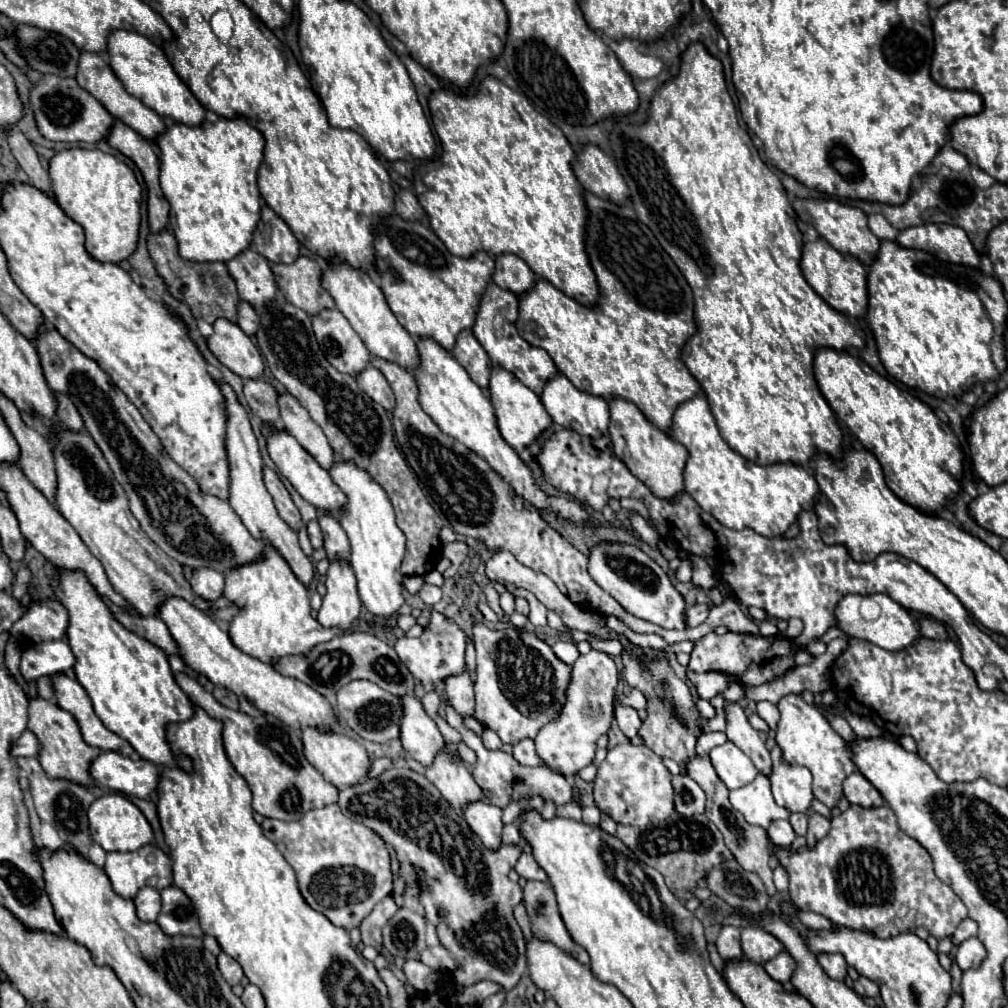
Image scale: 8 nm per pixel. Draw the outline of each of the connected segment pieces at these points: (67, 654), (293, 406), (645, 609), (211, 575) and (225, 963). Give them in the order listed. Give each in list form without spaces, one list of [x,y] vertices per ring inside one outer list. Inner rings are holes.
[[[65,640],[31,642],[21,648],[21,674],[25,680],[37,680],[45,674],[57,674],[69,670],[75,664],[73,652]]]
[[[289,392],[279,394],[277,404],[279,404],[281,420],[283,420],[283,426],[287,428],[287,432],[293,434],[297,438],[297,442],[327,470],[333,464],[335,456],[333,456],[333,450],[331,450],[323,430],[309,418],[309,412]]]
[[[601,540],[589,552],[589,574],[629,614],[663,628],[685,628],[683,596],[673,588],[665,570],[641,548],[633,544]]]
[[[195,568],[191,576],[193,592],[205,600],[217,600],[223,594],[223,574],[213,568]]]
[[[221,952],[221,954],[217,956],[217,964],[219,964],[219,970],[221,970],[223,978],[225,978],[231,986],[235,986],[235,984],[241,982],[243,970],[241,970],[241,966],[239,966],[237,960],[233,960],[231,956],[227,956],[225,952]]]

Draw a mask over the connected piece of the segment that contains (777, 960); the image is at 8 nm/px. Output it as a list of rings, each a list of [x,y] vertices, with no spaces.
[[[783,950],[781,954],[777,954],[773,960],[769,960],[767,964],[763,964],[763,968],[767,970],[767,974],[777,980],[777,982],[789,982],[795,968],[797,968],[797,962],[793,960],[793,956]]]

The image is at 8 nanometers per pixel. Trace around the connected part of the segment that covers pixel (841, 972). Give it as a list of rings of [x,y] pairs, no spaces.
[[[817,954],[817,962],[825,970],[825,974],[833,980],[843,982],[847,976],[847,962],[841,954]]]

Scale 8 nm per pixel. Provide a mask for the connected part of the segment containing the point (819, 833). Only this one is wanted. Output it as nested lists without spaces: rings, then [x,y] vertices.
[[[811,812],[809,814],[809,832],[807,832],[807,844],[813,846],[819,838],[823,838],[829,832],[829,818]]]

